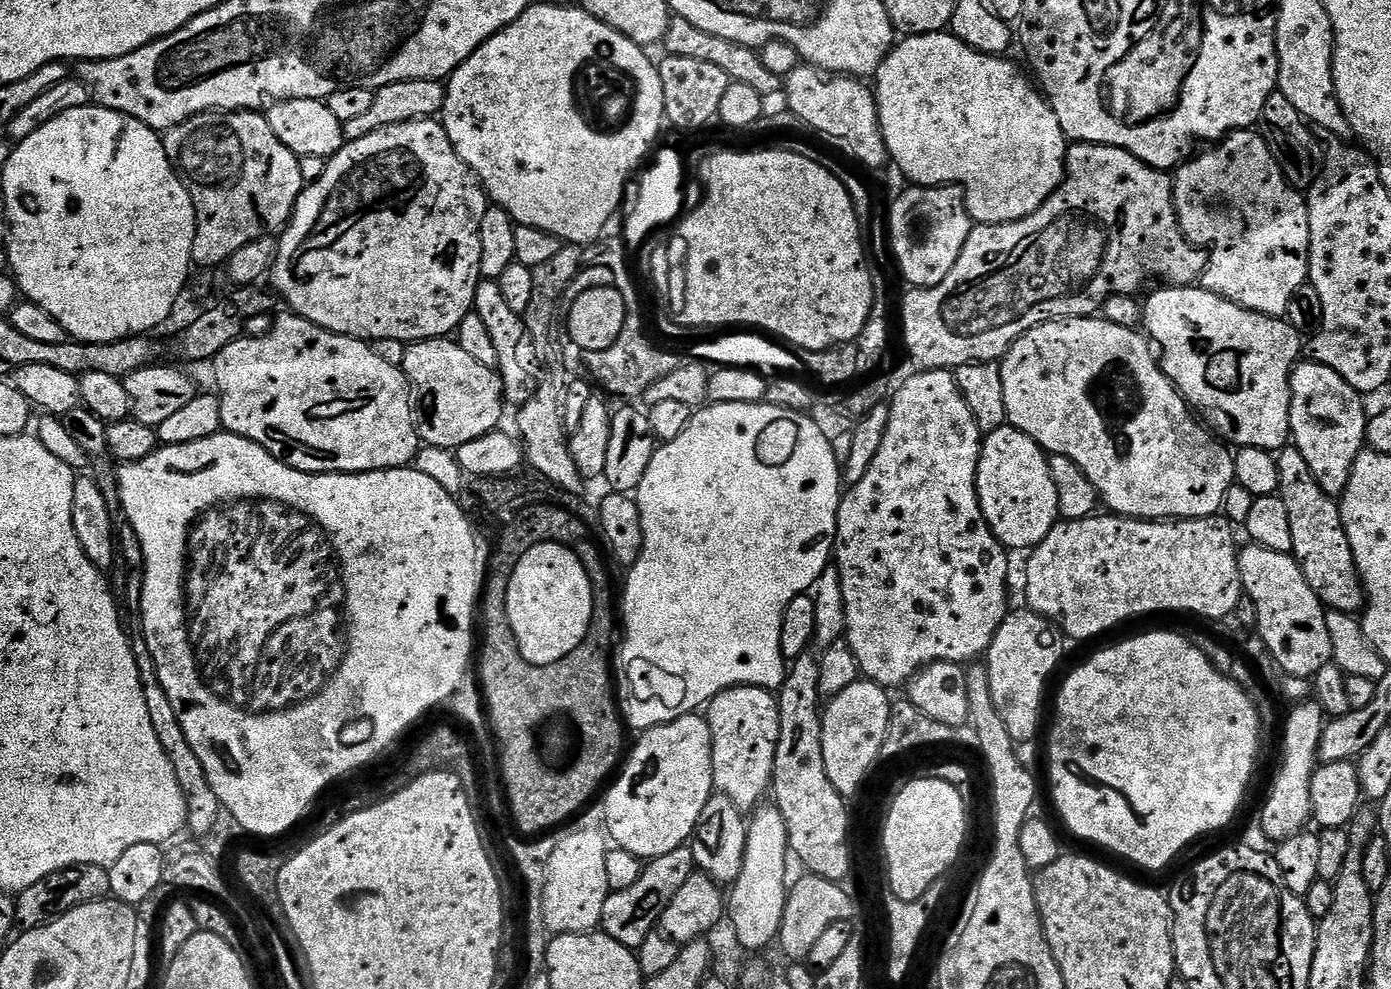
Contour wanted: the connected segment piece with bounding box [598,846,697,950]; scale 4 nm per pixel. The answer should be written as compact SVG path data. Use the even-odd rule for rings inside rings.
M685 846L678 850L670 850L670 854L662 854L658 858L647 861L641 867L638 882L627 890L609 892L606 902L602 906L602 918L599 927L614 942L633 950L642 946L646 934L650 934L660 923L662 910L670 906L670 898L678 894L678 889L697 871L694 854L691 847Z

